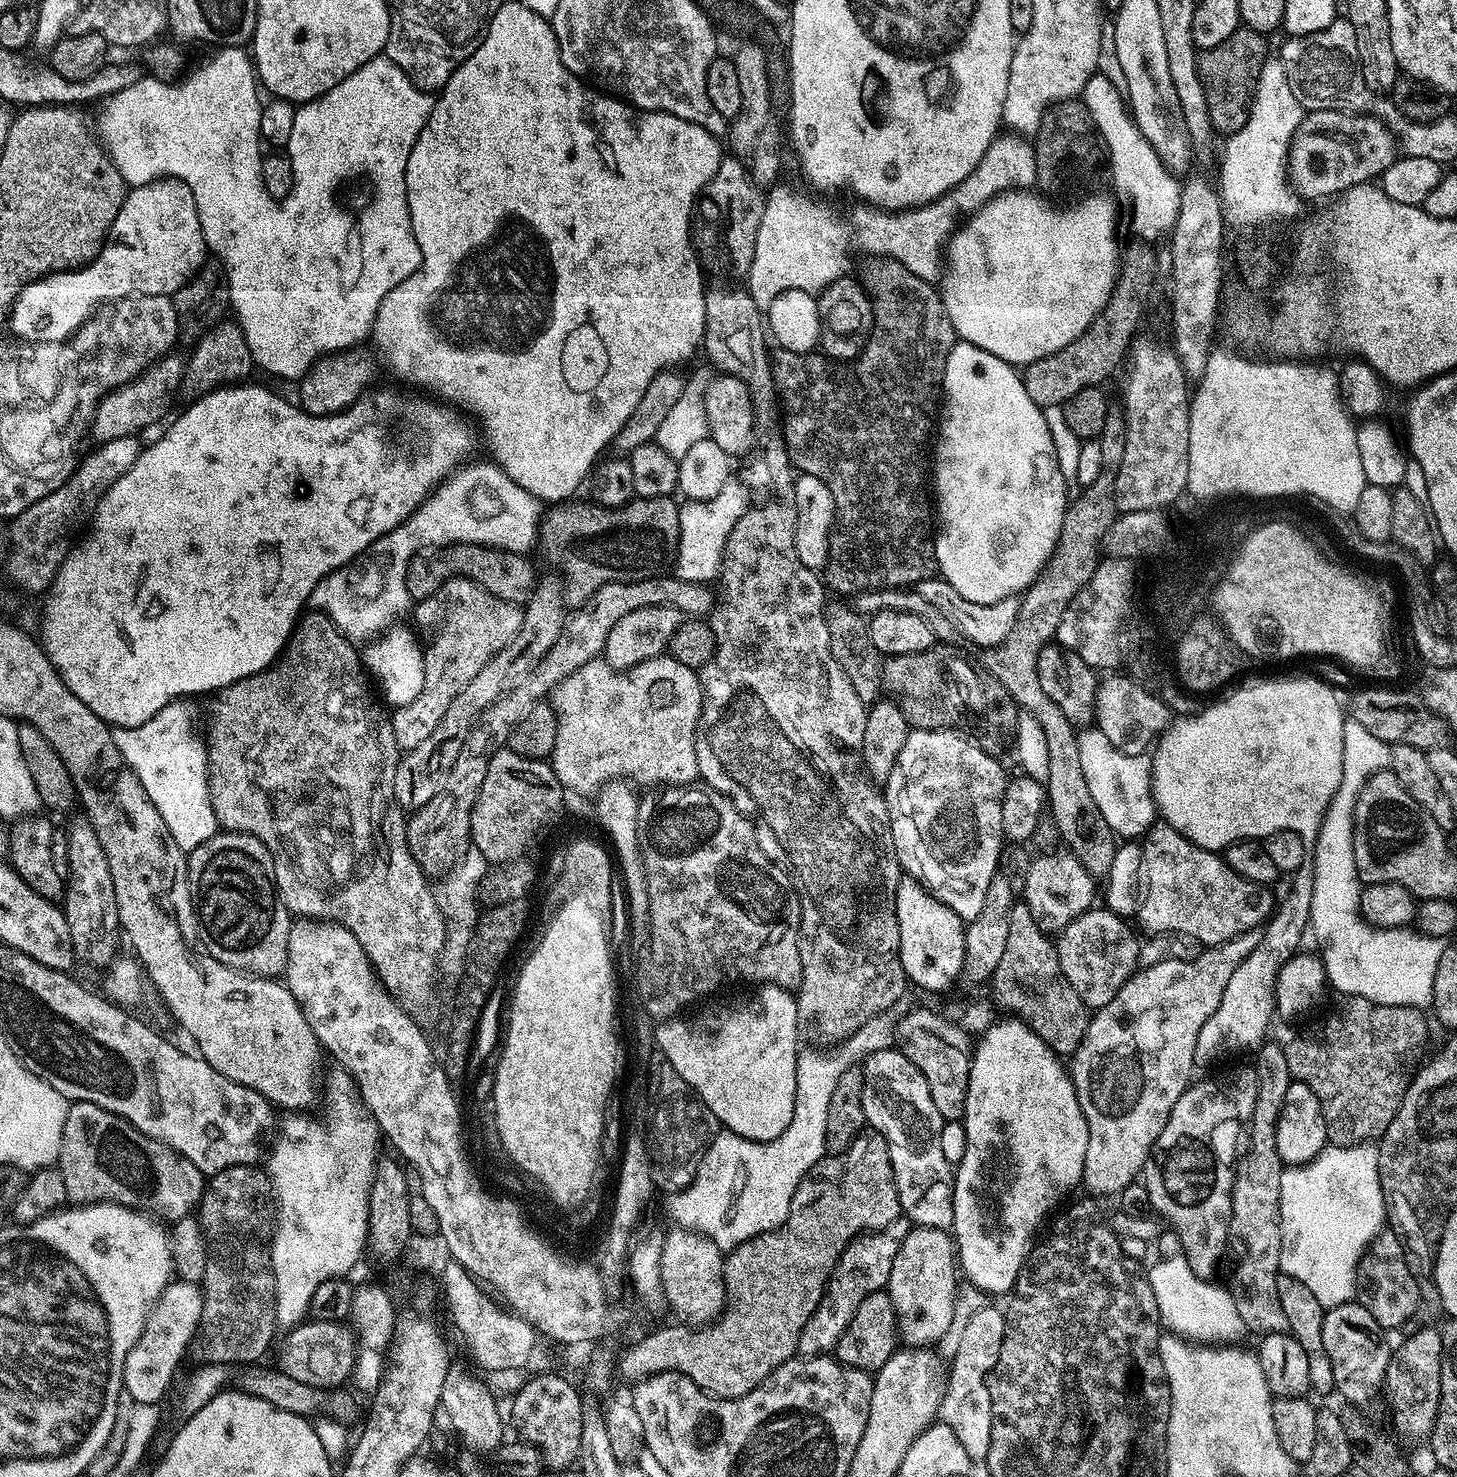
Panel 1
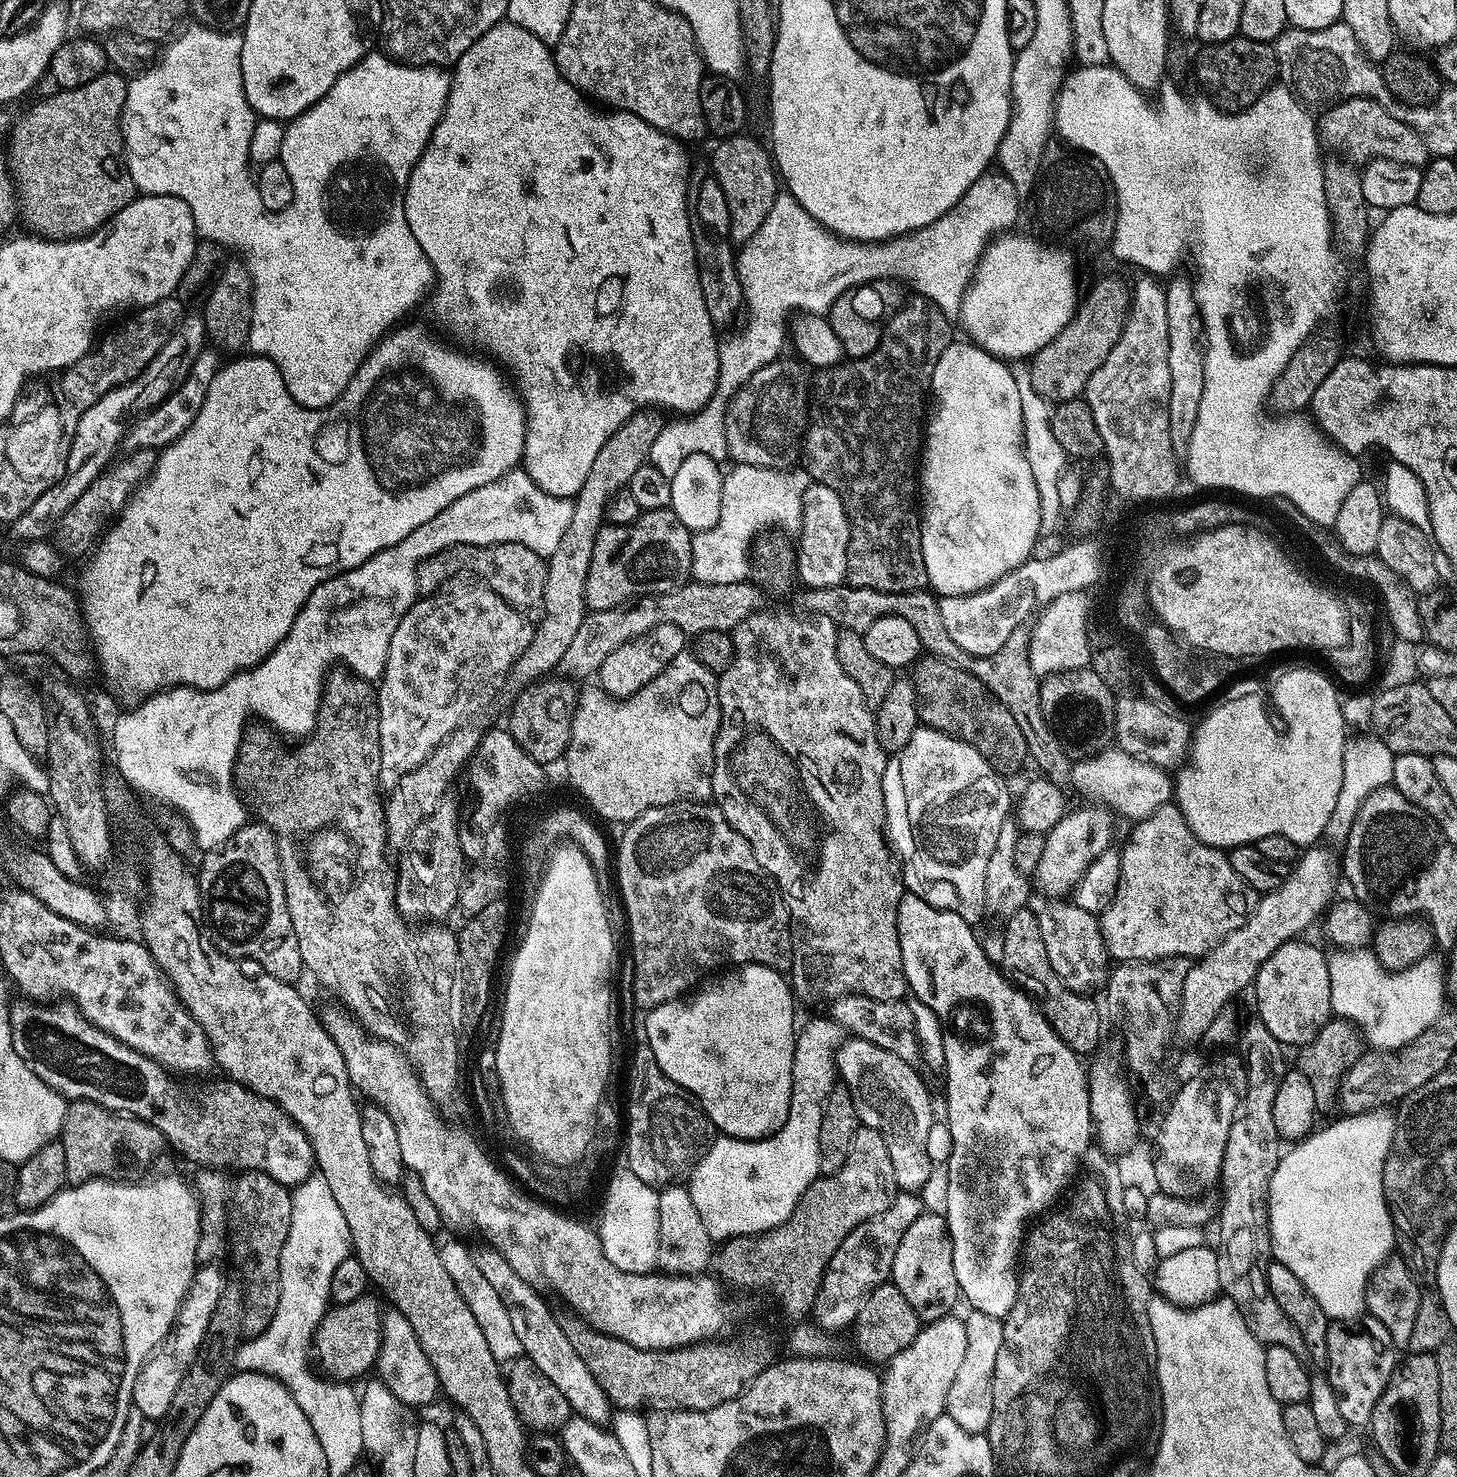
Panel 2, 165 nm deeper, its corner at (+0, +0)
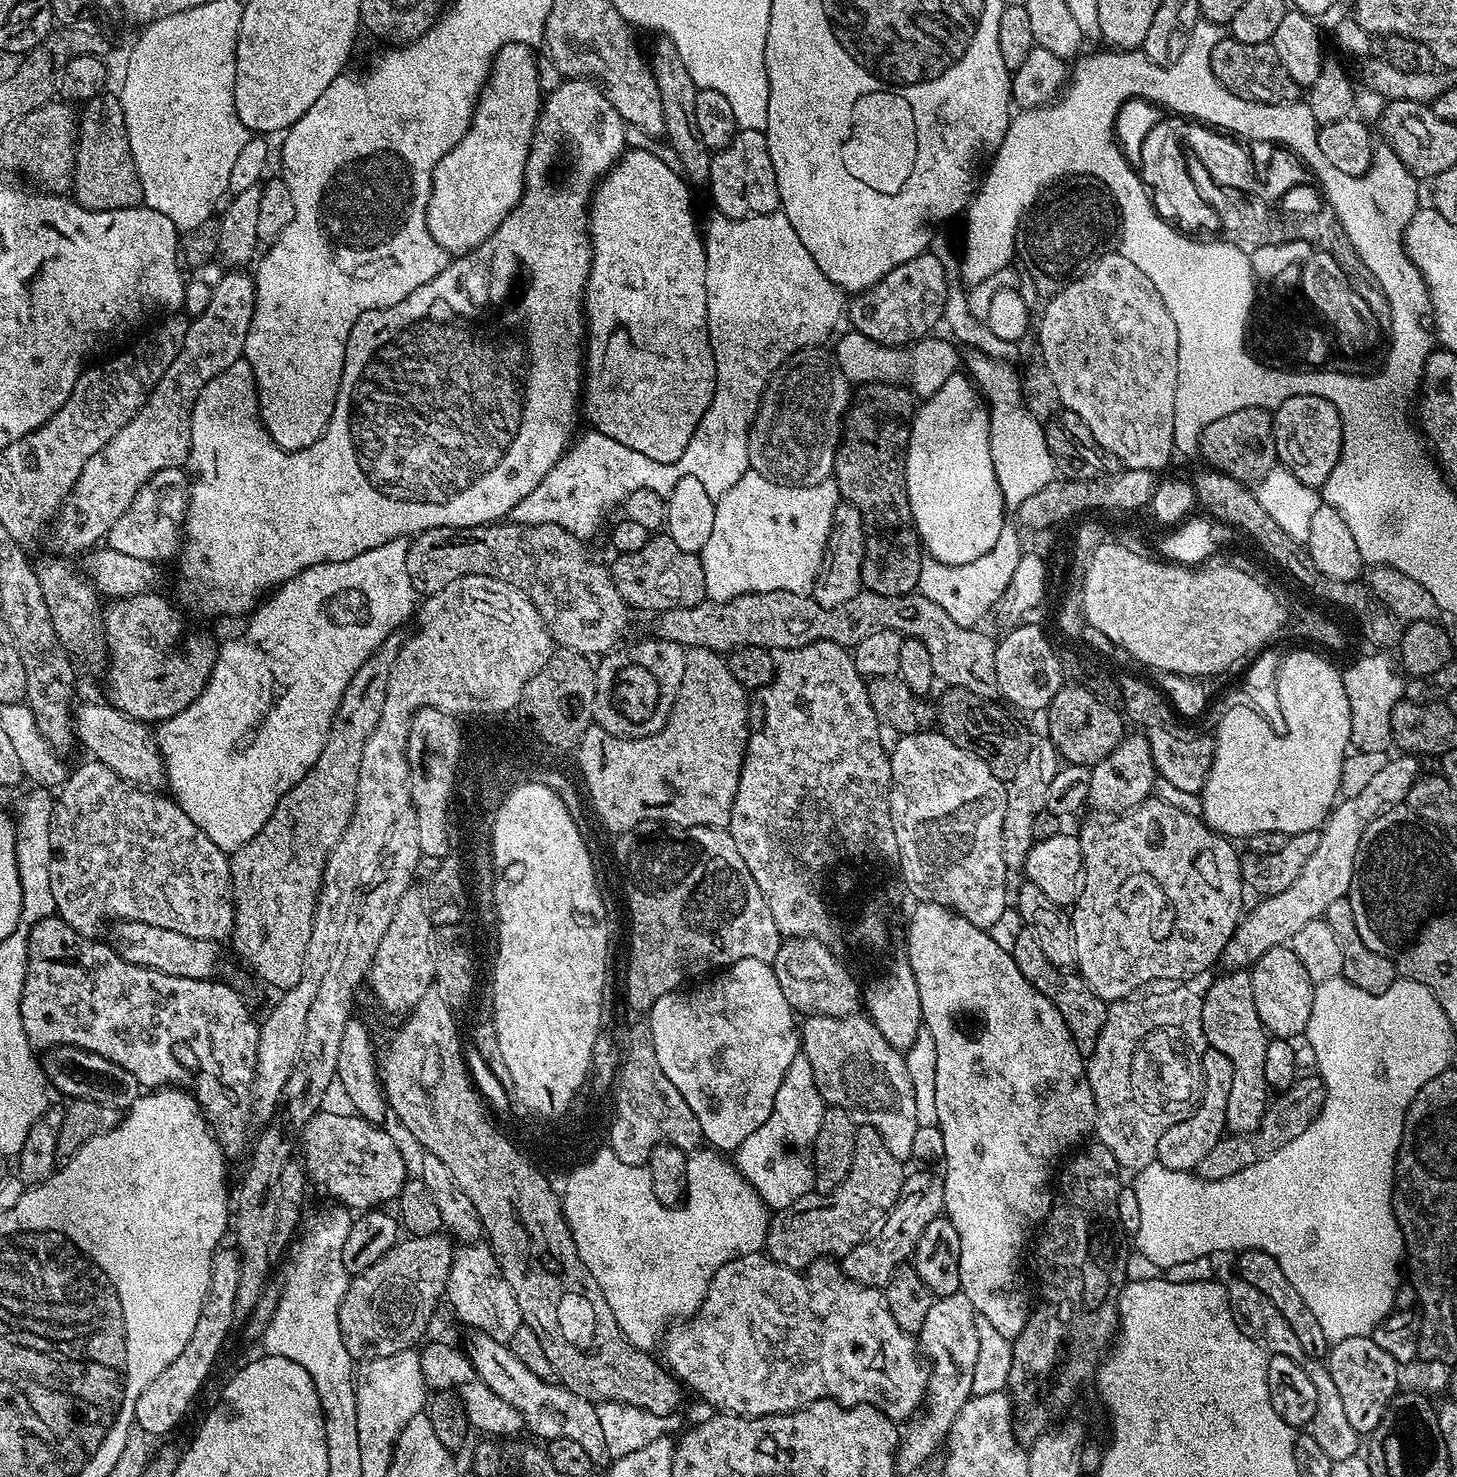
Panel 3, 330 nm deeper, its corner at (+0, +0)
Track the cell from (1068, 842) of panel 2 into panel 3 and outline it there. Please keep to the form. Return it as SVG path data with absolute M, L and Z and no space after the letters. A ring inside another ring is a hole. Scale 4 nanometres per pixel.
M1143 731L1126 734L1102 758L1102 762L1091 765L1090 794L1088 804L1096 807L1100 812L1112 812L1108 814L1123 814L1137 808L1139 804L1149 799L1154 792L1154 781L1157 779L1154 758L1150 754L1150 742Z

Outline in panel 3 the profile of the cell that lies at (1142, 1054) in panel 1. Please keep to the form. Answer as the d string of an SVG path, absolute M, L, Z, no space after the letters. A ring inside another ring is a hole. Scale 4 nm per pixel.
M1396 754L1385 762L1385 766L1369 783L1353 797L1343 798L1329 812L1327 820L1319 829L1320 841L1312 844L1310 858L1302 866L1302 874L1282 894L1257 899L1252 909L1243 913L1230 942L1226 942L1219 963L1228 970L1248 970L1272 947L1287 945L1306 926L1306 922L1321 919L1324 912L1338 898L1347 896L1350 882L1354 878L1354 858L1358 854L1358 842L1374 818L1388 808L1403 805L1408 798L1410 786L1421 776L1421 761L1411 754Z

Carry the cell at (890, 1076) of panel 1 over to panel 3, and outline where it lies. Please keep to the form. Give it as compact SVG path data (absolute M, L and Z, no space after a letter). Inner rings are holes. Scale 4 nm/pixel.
M808 1014L798 1031L802 1054L810 1062L810 1070L814 1070L814 1086L818 1086L825 1105L849 1110L864 1108L863 1123L878 1130L886 1150L902 1162L911 1161L914 1134L920 1123L914 1107L914 1086L910 1086L910 1074L906 1074L904 1052L890 1046L882 1038L882 1030L864 1014L842 1018Z

